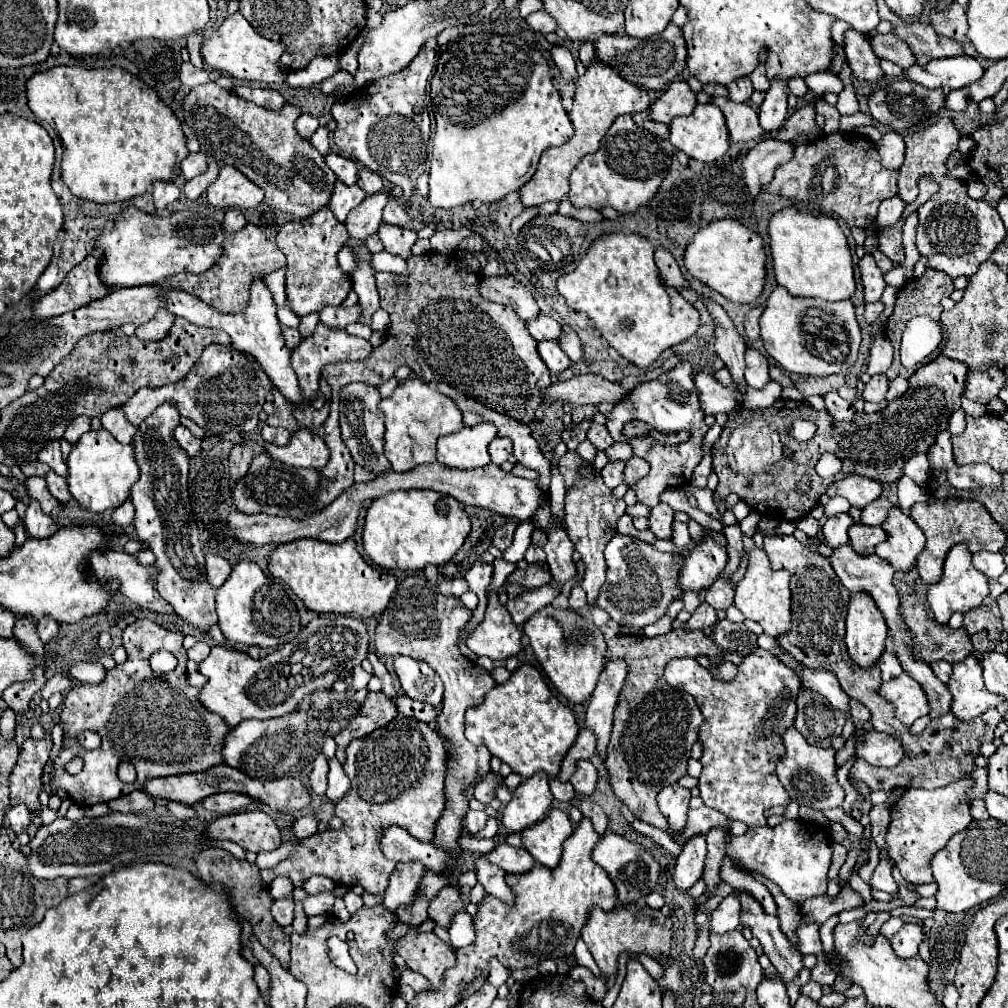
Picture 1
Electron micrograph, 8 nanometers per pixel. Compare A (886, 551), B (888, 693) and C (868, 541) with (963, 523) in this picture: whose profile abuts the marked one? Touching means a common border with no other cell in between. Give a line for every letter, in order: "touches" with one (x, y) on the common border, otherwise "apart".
A: touches (922, 533)
B: apart
C: apart

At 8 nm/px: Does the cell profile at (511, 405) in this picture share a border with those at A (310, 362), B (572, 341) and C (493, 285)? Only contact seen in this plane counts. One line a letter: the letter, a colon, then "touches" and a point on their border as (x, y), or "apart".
A: touches (345, 360)
B: apart
C: touches (498, 303)

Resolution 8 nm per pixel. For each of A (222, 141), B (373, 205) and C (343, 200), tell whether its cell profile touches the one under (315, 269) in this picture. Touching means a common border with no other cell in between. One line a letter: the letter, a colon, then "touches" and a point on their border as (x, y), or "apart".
A: touches (311, 213)
B: touches (346, 229)
C: touches (334, 215)

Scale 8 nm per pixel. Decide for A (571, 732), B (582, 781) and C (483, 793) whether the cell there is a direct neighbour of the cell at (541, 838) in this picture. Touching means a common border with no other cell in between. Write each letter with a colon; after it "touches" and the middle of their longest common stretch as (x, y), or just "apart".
A: apart
B: apart
C: apart

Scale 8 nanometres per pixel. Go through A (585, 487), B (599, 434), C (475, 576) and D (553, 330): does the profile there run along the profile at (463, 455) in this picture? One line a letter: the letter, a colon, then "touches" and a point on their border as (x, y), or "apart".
A: apart
B: apart
C: apart
D: apart

